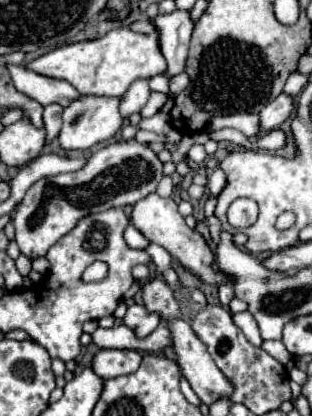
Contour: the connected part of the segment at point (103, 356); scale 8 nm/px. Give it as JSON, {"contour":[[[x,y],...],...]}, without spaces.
{"contour":[[[100,349],[92,357],[92,371],[102,379],[112,379],[120,375],[134,373],[140,367],[142,353],[140,351],[116,351],[116,349]]]}

